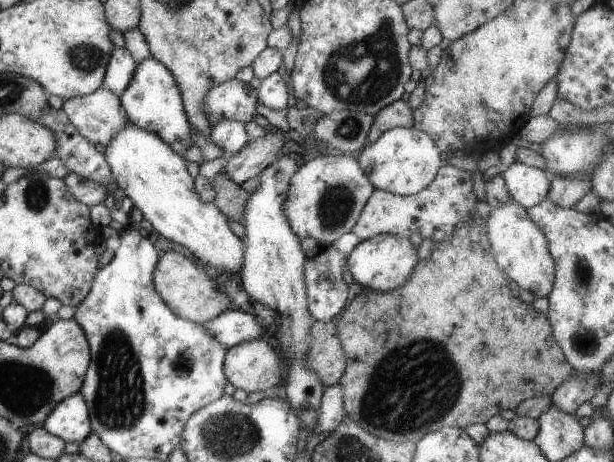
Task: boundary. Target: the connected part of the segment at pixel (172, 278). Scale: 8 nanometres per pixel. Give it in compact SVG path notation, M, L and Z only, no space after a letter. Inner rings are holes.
M167 251L162 256L155 267L153 283L155 283L157 293L163 297L165 304L178 317L203 324L205 321L211 321L217 315L232 309L233 301L231 301L229 294L221 291L216 282L205 274L201 263L195 264L177 251Z

